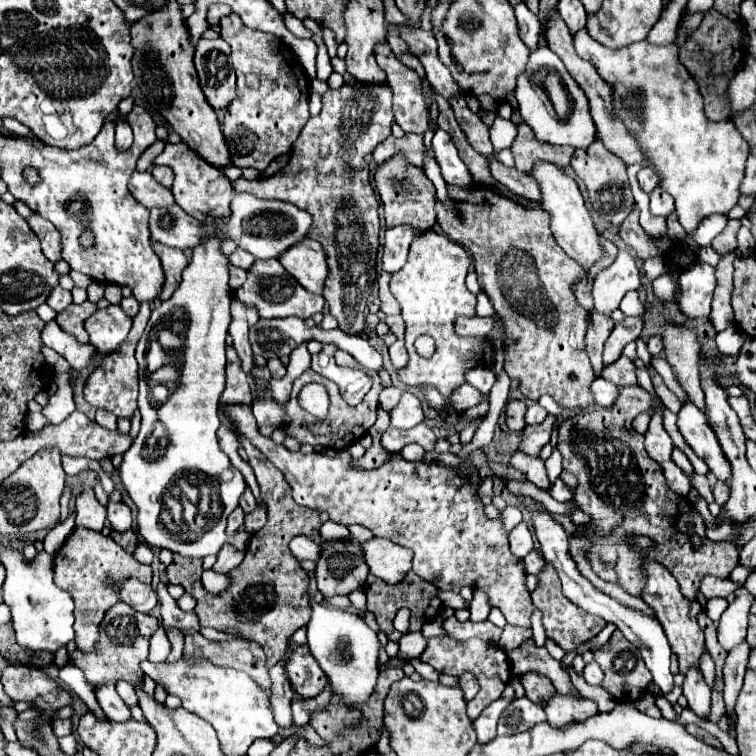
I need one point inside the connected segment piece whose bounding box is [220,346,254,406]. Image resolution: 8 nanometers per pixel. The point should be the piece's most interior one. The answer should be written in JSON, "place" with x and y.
{"place":[237,391]}

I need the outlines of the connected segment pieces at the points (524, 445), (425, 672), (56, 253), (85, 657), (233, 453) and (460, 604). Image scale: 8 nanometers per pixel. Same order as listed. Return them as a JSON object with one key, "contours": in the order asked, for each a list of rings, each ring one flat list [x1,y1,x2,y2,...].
{"contours":[[[548,414,544,422,534,424,534,426,526,426,524,428,524,438,520,442,520,450,524,450,526,454,540,454,542,446,550,442,550,434,556,428,558,418]],[[414,658,412,660,407,660,414,667,415,671,420,674,424,679,430,681,438,681,440,673,435,670,428,663,422,662,419,658]],[[32,212,32,216,26,220,30,224,30,228,34,230,34,234,40,240,42,252,50,262,58,262,60,260,60,234,54,228,52,222,48,222,46,218,38,216,36,212]],[[116,602,102,620,100,626,100,638,96,642,94,652,82,654,82,650,72,652,72,662,84,670,86,680,92,686,100,686,106,682,116,682,122,676,142,676,140,662,148,658,148,638,158,628,158,620,150,614,138,614,136,610,130,610,124,602]],[[222,424,222,426,218,428,218,440,220,440,220,448,226,452,226,456,228,456,230,462,232,462,232,466,236,466,238,470,242,470,246,482,248,482,250,486,254,486,254,484,256,484,254,472,252,472,250,464,244,462,244,460,238,456,238,446,240,446,240,442,238,442,236,434,228,428,228,424]],[[438,590,438,598,442,600,444,606,450,606,450,608,454,608,454,610,466,608,464,598,462,598,460,594,456,594,456,592,442,592,442,590]]]}

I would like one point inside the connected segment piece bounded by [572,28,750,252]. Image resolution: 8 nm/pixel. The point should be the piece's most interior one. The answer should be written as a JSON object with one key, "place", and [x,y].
{"place":[701,163]}

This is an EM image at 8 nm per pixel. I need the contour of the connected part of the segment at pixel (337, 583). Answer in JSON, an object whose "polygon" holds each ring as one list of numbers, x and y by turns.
{"polygon":[[322,540,320,558,316,562,316,582,324,598,334,594,350,594,364,586,368,566,362,558,362,544,350,540]]}

